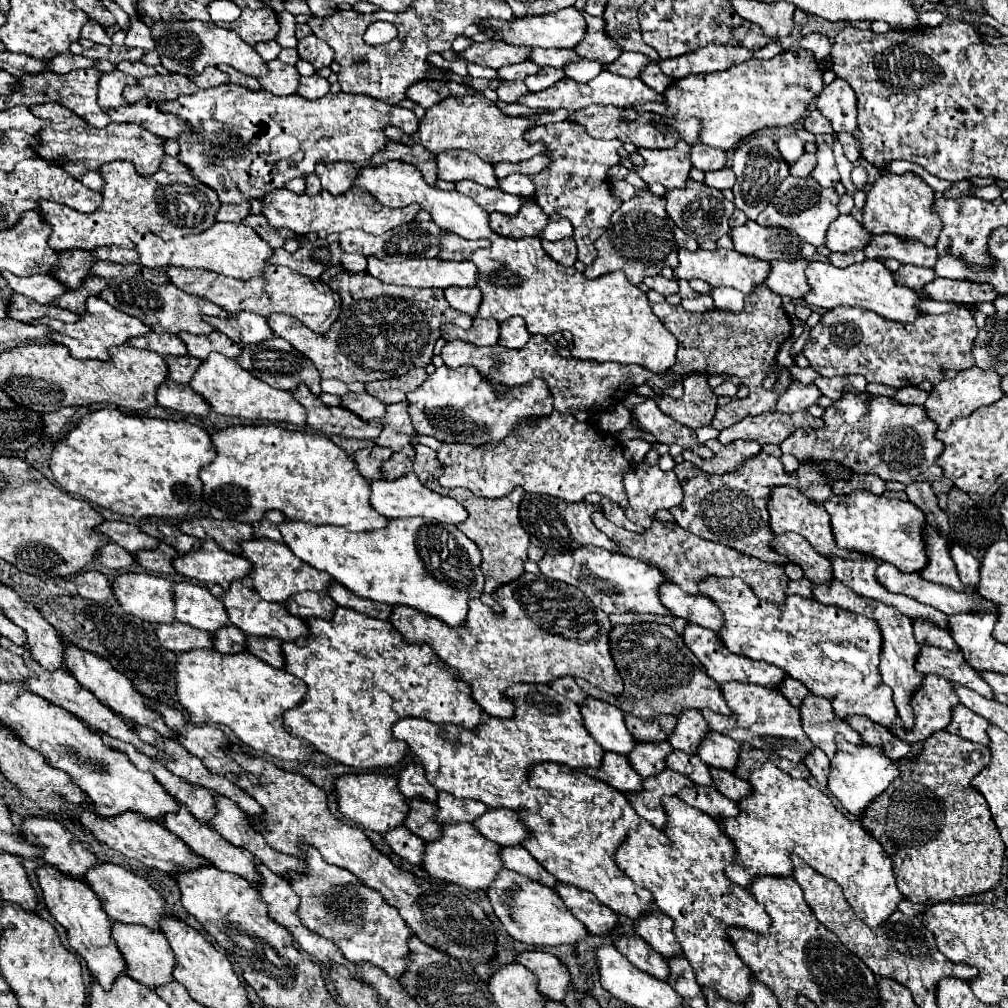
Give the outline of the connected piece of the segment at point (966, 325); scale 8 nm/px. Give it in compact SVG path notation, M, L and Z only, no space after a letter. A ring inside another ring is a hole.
M840 306L822 314L820 324L810 330L802 352L820 376L862 374L868 382L904 388L916 386L922 380L938 384L974 366L972 346L976 334L976 322L964 308L942 316L922 314L916 322L902 324L886 320L870 310Z

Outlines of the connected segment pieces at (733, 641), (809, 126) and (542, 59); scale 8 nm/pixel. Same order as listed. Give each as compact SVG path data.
M708 576L700 584L700 594L712 598L718 608L724 612L724 630L718 632L726 648L730 648L734 654L752 658L752 660L764 660L768 664L774 664L782 670L786 670L792 678L800 680L812 694L822 696L830 700L834 712L838 718L846 718L850 714L866 716L882 726L892 726L898 718L898 712L894 710L892 702L892 690L882 682L878 662L882 652L882 636L878 630L878 622L858 616L852 612L846 612L842 608L826 606L818 600L808 600L802 596L788 596L784 604L770 604L760 600L746 582L740 578L716 578Z
M810 110L806 120L804 120L804 128L812 134L832 134L832 126L830 126L830 120L824 118L818 110Z
M534 48L532 62L540 66L552 66L552 68L564 68L570 62L580 62L582 58L574 50L554 50L554 48Z

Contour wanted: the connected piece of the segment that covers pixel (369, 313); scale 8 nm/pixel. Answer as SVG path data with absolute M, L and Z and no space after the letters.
M350 272L334 276L328 286L342 296L342 312L328 334L314 334L302 322L272 314L268 318L276 336L288 340L298 352L310 358L322 378L338 378L344 384L372 382L402 376L414 368L432 364L432 348L440 338L440 326L450 322L460 328L470 328L472 318L454 310L440 288L408 288L378 282L366 272Z

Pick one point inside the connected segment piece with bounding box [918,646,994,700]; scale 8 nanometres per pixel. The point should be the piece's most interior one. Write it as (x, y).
(951, 665)

